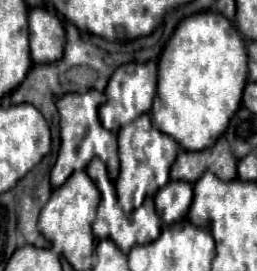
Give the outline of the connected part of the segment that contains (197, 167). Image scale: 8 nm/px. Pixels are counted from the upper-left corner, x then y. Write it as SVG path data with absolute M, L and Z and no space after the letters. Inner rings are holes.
M219 137L213 147L203 149L201 153L181 151L171 167L171 179L195 183L207 171L223 181L231 181L237 177L237 159L231 153L225 137Z

